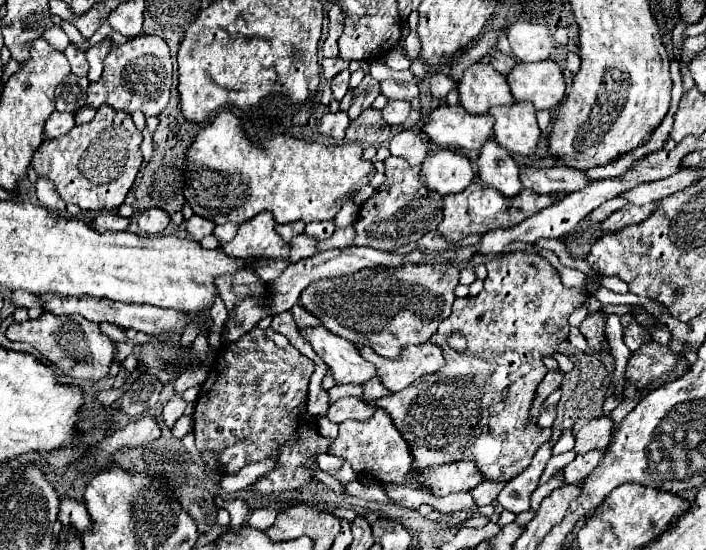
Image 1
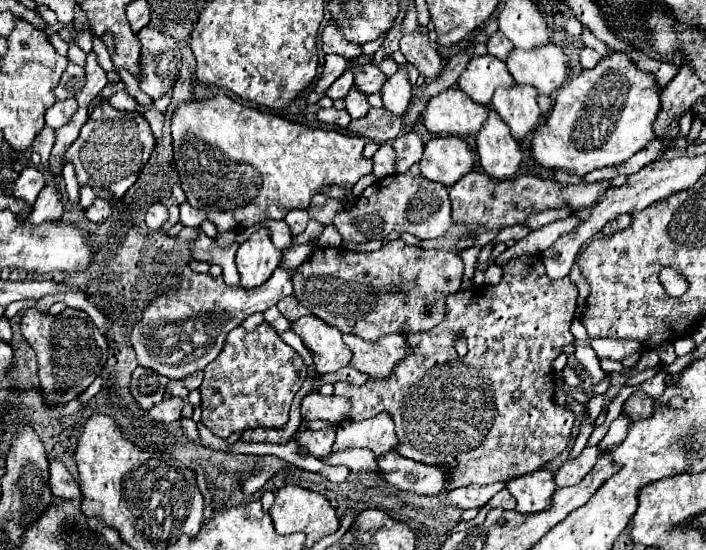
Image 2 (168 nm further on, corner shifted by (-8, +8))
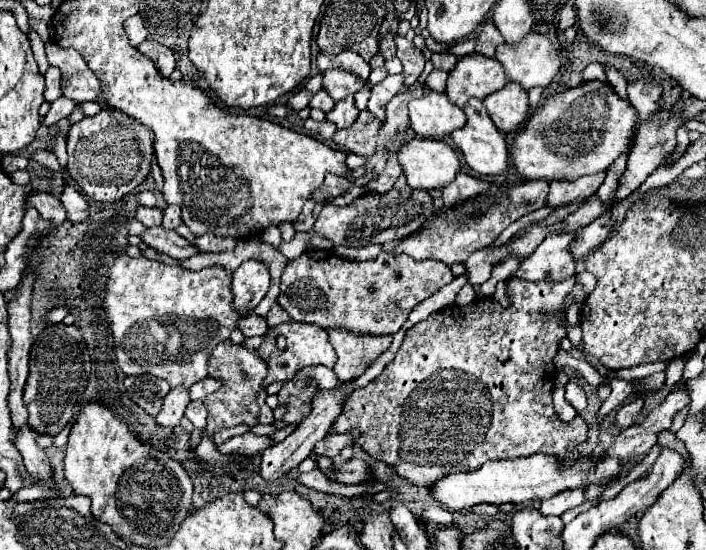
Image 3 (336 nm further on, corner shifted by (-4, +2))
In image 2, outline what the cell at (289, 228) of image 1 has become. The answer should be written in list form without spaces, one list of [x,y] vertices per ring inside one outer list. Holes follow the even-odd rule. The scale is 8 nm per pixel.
[[[299,209],[299,211],[289,211],[289,215],[285,217],[285,223],[289,225],[289,229],[291,229],[293,235],[303,233],[305,227],[307,227],[307,223],[309,223],[307,211],[301,211],[301,209]]]

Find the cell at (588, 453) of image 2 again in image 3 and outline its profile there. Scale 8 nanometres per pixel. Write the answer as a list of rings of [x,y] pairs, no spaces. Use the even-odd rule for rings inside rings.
[[[567,489],[547,501],[541,501],[541,513],[543,515],[563,515],[565,511],[581,505],[583,501],[585,501],[583,489]]]

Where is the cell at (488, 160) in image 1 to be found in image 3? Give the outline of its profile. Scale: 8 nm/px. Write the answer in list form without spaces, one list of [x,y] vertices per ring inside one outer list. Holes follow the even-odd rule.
[[[471,99],[465,105],[465,115],[467,115],[467,125],[463,129],[453,131],[453,141],[455,145],[461,149],[467,165],[479,173],[479,175],[503,175],[507,171],[507,159],[509,159],[509,151],[507,151],[507,143],[503,139],[503,135],[499,133],[499,129],[495,129],[495,123],[491,121],[487,109],[483,109],[483,101],[479,99]]]

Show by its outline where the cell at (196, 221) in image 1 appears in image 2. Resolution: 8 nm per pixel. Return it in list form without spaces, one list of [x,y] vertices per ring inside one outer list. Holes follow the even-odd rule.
[[[187,201],[181,203],[179,209],[181,209],[181,219],[179,219],[179,223],[185,225],[185,227],[199,227],[199,225],[207,219],[207,217],[203,215],[203,211],[191,207]]]

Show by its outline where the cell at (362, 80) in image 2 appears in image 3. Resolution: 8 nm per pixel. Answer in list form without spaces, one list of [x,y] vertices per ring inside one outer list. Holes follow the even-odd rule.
[[[345,69],[325,71],[325,77],[323,77],[323,87],[329,91],[329,95],[335,101],[353,97],[365,85],[369,85],[369,81],[359,81],[359,77],[355,77],[355,73],[347,73]]]

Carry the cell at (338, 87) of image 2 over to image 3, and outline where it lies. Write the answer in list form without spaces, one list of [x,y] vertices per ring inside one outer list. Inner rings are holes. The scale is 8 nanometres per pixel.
[[[321,89],[313,99],[311,99],[311,103],[309,103],[309,107],[317,107],[317,109],[323,109],[325,113],[329,113],[331,109],[333,109],[333,105],[335,105],[335,101],[331,99],[331,95],[325,91],[325,89]]]

